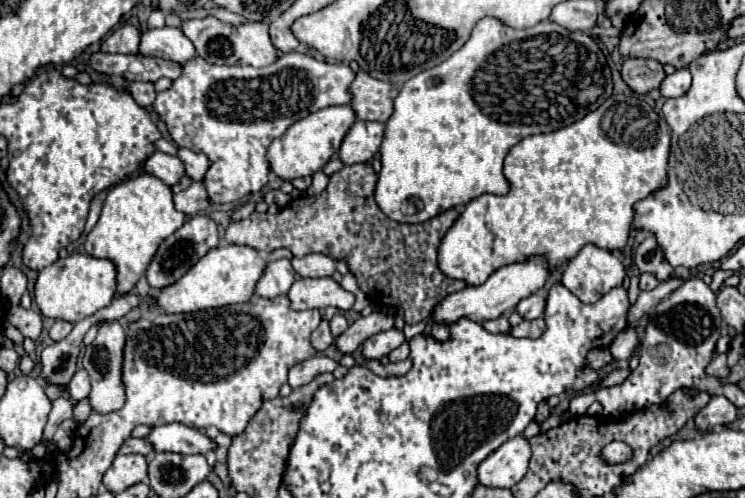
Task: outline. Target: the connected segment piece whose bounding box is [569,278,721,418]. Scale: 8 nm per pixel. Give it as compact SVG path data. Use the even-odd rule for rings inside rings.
M701 278L685 280L647 314L645 340L639 350L639 366L617 386L576 394L570 401L569 412L584 415L592 402L597 401L601 402L605 416L619 418L651 404L663 404L683 386L695 386L697 390L719 394L719 380L705 376L705 366L713 358L715 342L721 334L717 328L721 330L721 314L717 312L713 290Z

